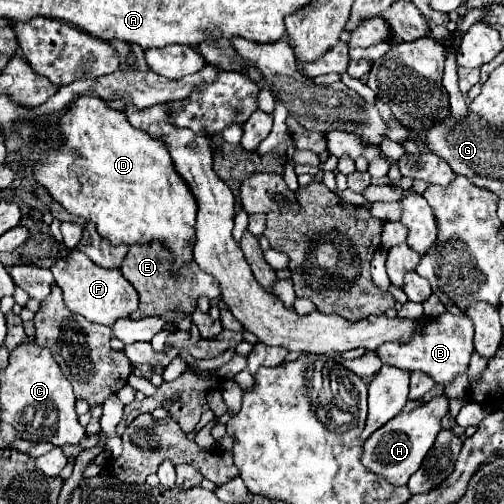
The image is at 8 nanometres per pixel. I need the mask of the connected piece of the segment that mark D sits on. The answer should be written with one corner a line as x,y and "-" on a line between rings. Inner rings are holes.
80,95
66,115
60,119
60,131
64,135
62,145
48,153
48,157
34,167
36,181
48,189
48,193
72,215
84,217
98,227
98,233
112,245
152,245
158,241
172,255
170,271
176,275
178,269
190,265
192,245
196,241
194,225
198,203
186,181
174,169
170,161
170,149
158,137
142,133
126,121
126,113
110,109
96,95

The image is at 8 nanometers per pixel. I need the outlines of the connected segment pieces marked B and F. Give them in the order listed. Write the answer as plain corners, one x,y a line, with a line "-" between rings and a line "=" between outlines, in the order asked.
444,313
440,317
426,319
424,325
420,325
418,333
408,343
392,341
378,347
376,353
380,355
382,363
408,371
422,371
430,375
438,385
446,387
454,381
456,375
468,371
468,363
474,353
474,327
466,315
456,317
452,313
=
76,249
70,253
68,259
58,259
56,265
52,267
52,273
54,273
56,285
64,291
66,307
72,313
86,317
88,321
112,327
116,319
128,317
132,311
138,309
138,293
124,279
120,269
98,267
90,261
90,257
86,257
84,253
76,251

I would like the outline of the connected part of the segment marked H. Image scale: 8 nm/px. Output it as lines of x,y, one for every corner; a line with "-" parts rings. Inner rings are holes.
444,395
432,397
430,401
422,403
410,413
400,413
394,419
390,419
386,425
376,429
366,441
364,441
364,455
362,463
372,473
378,473
386,477
392,485
406,485
410,475
418,471
422,459
430,451
436,435
442,431
442,419
448,415
450,405

